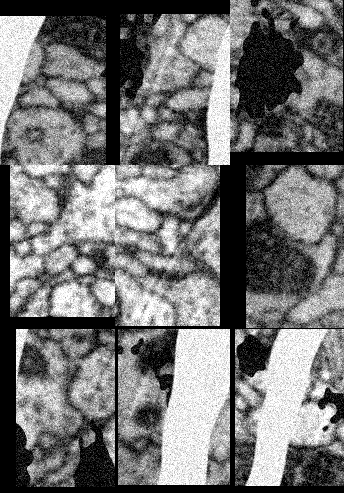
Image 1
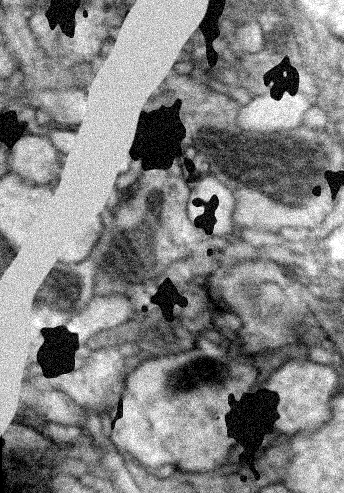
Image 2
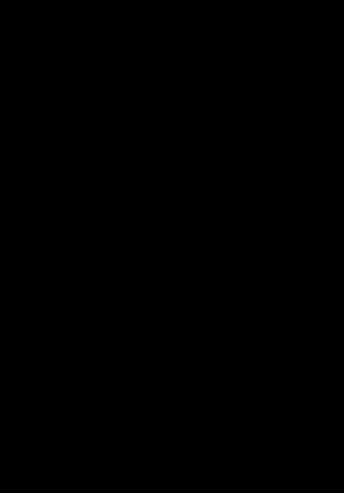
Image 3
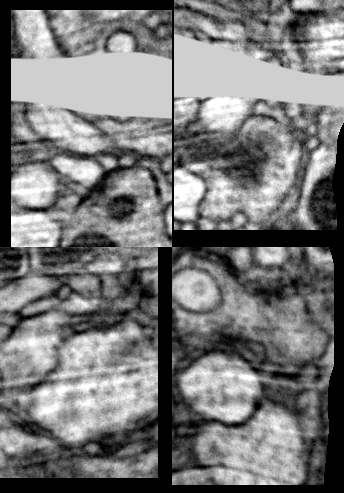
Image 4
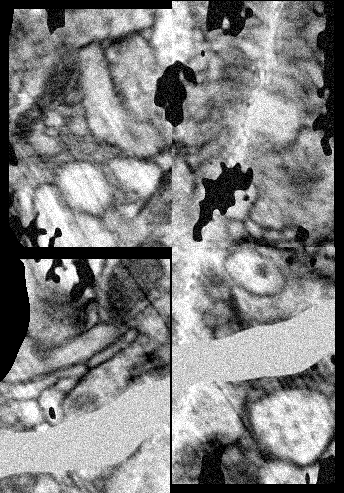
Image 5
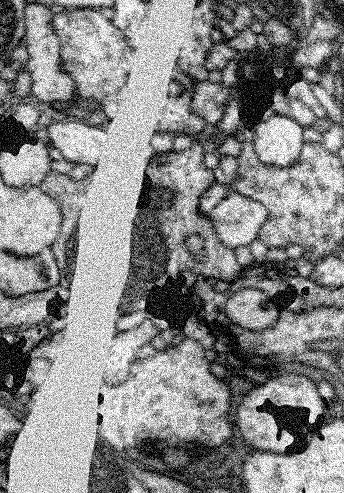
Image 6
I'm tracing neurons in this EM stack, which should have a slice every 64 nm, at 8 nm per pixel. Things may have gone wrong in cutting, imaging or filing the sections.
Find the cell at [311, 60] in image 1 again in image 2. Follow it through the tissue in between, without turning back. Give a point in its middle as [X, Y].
[286, 177]

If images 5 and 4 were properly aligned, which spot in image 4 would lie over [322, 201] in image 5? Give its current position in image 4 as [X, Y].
[265, 184]

